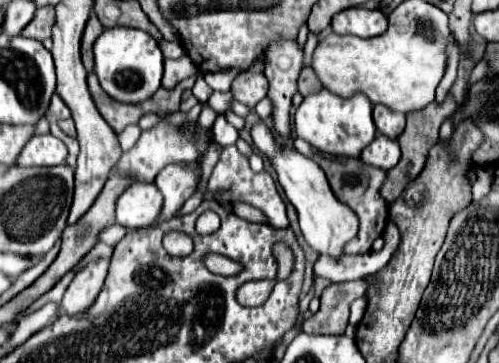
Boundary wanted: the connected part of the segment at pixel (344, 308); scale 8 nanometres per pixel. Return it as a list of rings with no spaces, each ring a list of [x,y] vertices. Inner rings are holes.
[[[364,278],[330,284],[320,296],[320,310],[304,320],[302,330],[306,334],[344,334],[350,316],[350,304],[364,296],[366,288],[368,282]]]

